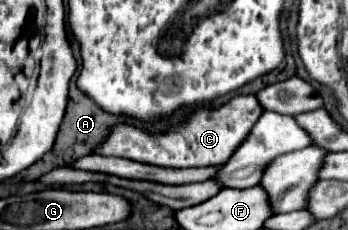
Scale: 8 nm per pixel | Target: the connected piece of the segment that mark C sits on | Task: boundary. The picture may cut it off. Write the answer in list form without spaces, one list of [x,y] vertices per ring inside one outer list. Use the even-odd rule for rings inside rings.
[[[239,95],[223,103],[221,107],[199,107],[189,113],[181,123],[171,125],[167,131],[147,131],[129,123],[117,123],[111,127],[107,139],[93,151],[97,155],[111,155],[133,159],[137,163],[147,163],[155,167],[209,167],[227,161],[241,141],[249,135],[251,127],[263,113],[263,107],[253,95]]]

